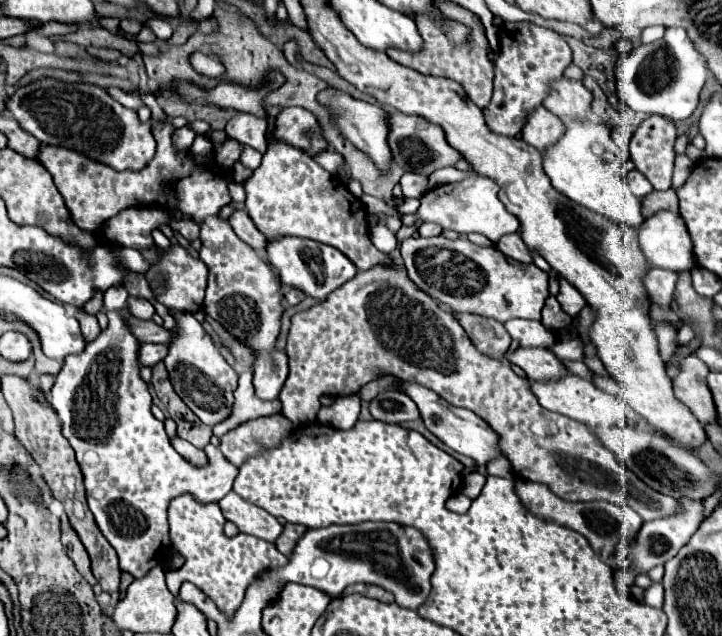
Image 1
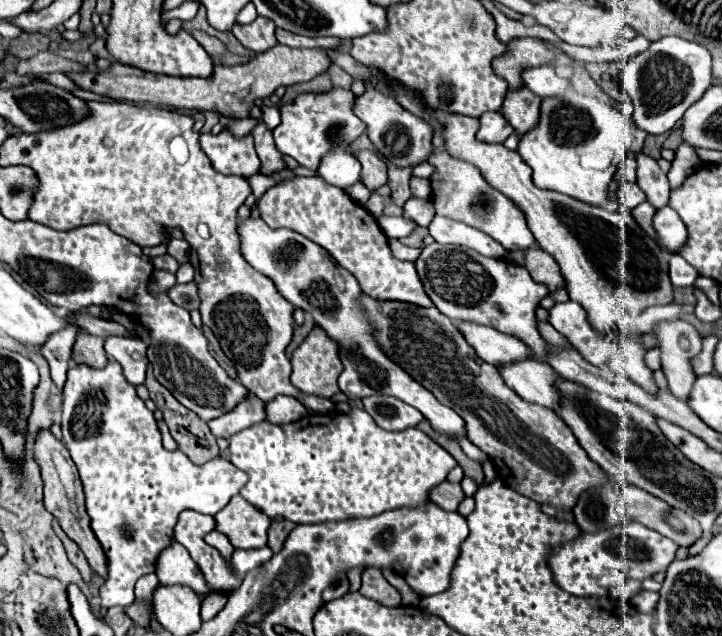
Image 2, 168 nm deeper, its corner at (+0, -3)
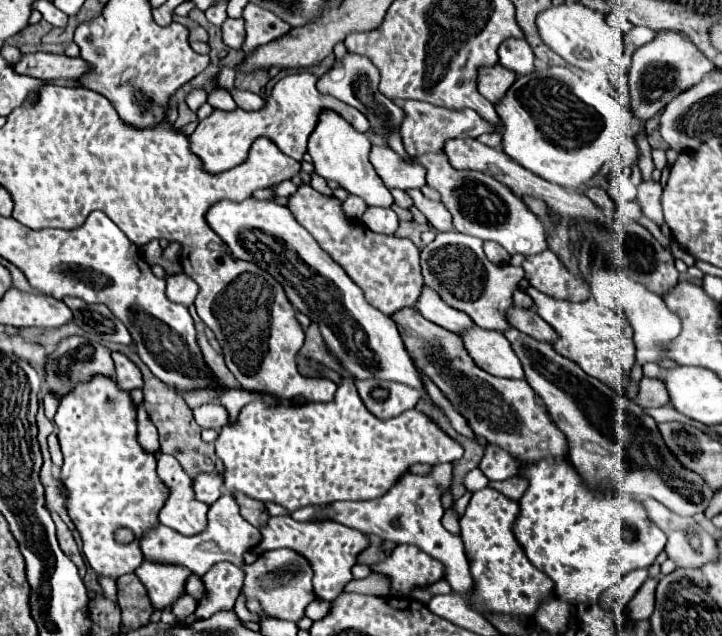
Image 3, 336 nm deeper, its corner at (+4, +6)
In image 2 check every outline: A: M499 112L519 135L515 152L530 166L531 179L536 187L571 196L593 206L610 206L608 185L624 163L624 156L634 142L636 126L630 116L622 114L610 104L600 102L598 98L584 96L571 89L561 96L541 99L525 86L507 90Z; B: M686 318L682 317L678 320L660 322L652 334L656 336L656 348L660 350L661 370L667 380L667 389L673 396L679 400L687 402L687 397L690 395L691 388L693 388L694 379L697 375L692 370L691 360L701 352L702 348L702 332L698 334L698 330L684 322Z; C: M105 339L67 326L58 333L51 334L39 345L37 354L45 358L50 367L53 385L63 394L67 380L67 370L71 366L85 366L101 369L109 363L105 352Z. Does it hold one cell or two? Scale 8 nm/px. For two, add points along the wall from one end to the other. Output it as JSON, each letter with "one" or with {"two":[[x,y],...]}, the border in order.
{"A":{"two":[[541,99],[537,122],[519,135]]},"B":"one","C":{"two":[[78,332],[70,352],[70,362],[72,365]]}}

